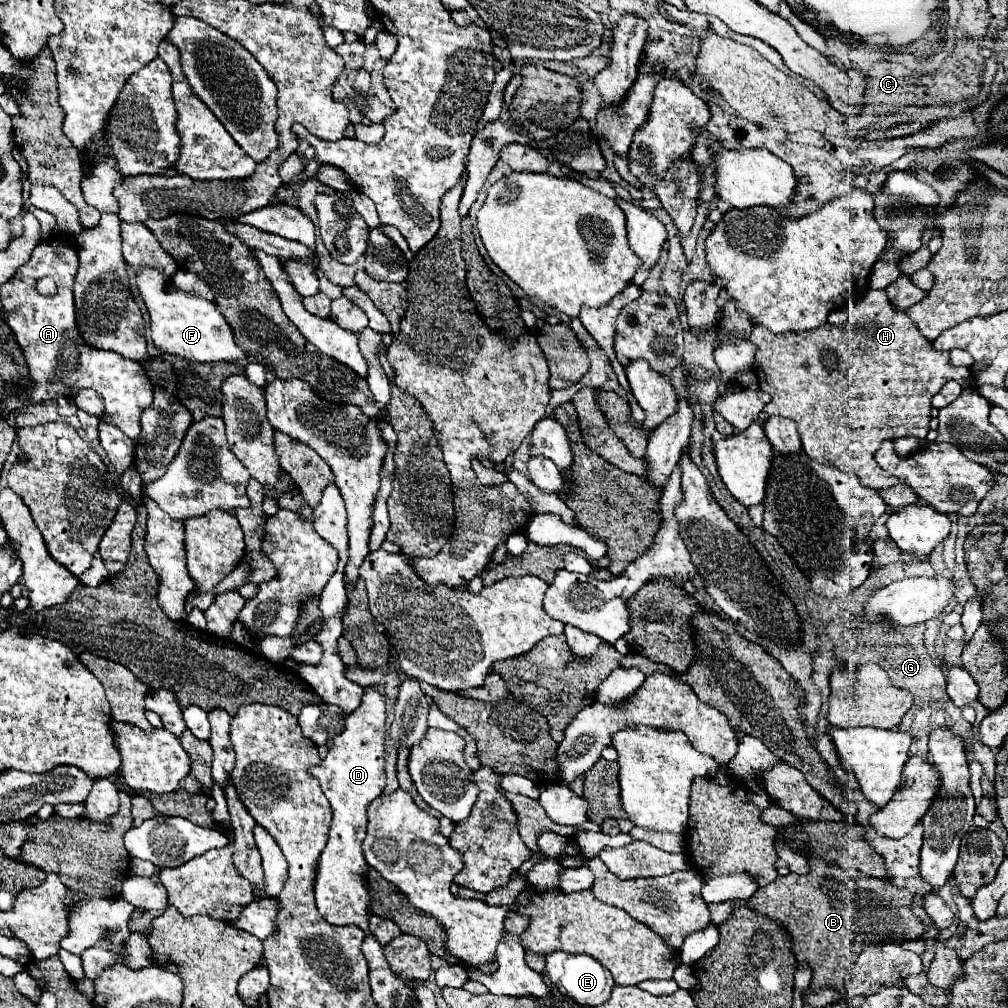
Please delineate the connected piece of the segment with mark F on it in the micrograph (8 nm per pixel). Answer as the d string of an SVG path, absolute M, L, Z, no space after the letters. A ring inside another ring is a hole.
M142 267L136 271L136 285L150 313L152 339L162 353L174 353L192 361L246 359L246 353L234 343L232 329L226 323L226 319L220 315L214 303L190 293L170 291L166 287L168 283L170 279L160 275L156 269Z

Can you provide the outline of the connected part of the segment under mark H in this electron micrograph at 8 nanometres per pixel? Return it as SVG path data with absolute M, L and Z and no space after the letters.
M868 291L864 299L860 299L854 307L850 307L848 311L848 323L844 327L834 327L834 325L822 325L820 329L814 329L814 331L808 331L808 333L784 333L784 335L774 335L770 333L768 329L764 329L762 325L756 325L754 331L750 333L750 341L754 345L758 345L758 351L756 351L756 361L758 361L758 367L756 367L756 375L760 379L760 389L770 393L772 395L772 401L764 407L768 411L768 415L780 415L780 417L788 417L792 421L796 421L798 425L798 433L800 433L800 439L802 439L802 447L806 451L806 455L810 459L816 459L816 461L830 461L832 465L836 465L840 471L852 471L858 475L858 479L866 485L866 487L872 487L872 489L882 489L882 487L892 487L892 485L898 485L900 481L894 479L892 475L888 475L886 471L882 471L878 467L878 463L874 461L874 453L876 449L880 447L882 441L886 439L900 439L900 437L908 437L908 435L914 435L918 439L924 439L926 433L928 433L928 421L930 421L930 401L932 397L940 391L940 387L946 383L946 381L954 380L962 386L963 389L971 387L970 384L970 369L968 367L954 367L950 363L950 357L948 357L948 351L936 351L932 349L932 345L926 341L926 337L918 331L918 327L908 319L908 315L904 311L896 311L888 297L886 297L886 291Z

